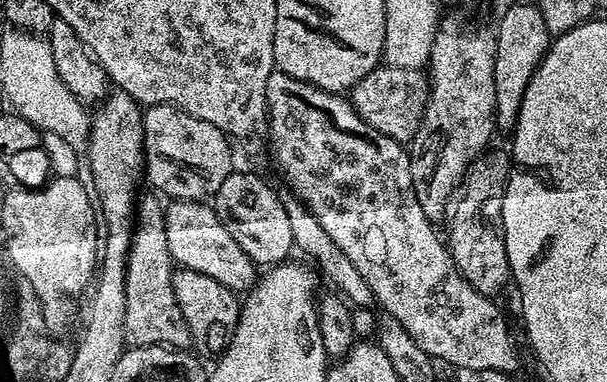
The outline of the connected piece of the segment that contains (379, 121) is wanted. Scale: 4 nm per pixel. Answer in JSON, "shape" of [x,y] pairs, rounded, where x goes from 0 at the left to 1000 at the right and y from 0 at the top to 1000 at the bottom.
{"shape":[[[623,173],[608,186],[582,233],[578,270],[585,291],[624,351],[672,380],[690,340],[707,264],[707,204],[692,178]]]}

